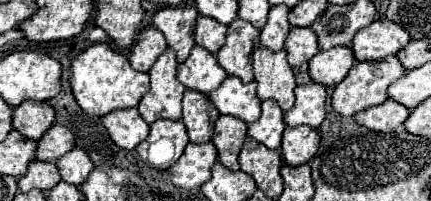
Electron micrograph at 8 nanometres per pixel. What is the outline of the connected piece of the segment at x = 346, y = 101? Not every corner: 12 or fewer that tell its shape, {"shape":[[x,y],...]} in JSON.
{"shape":[[396,56],[356,62],[332,108],[354,116],[386,100],[404,72]]}

